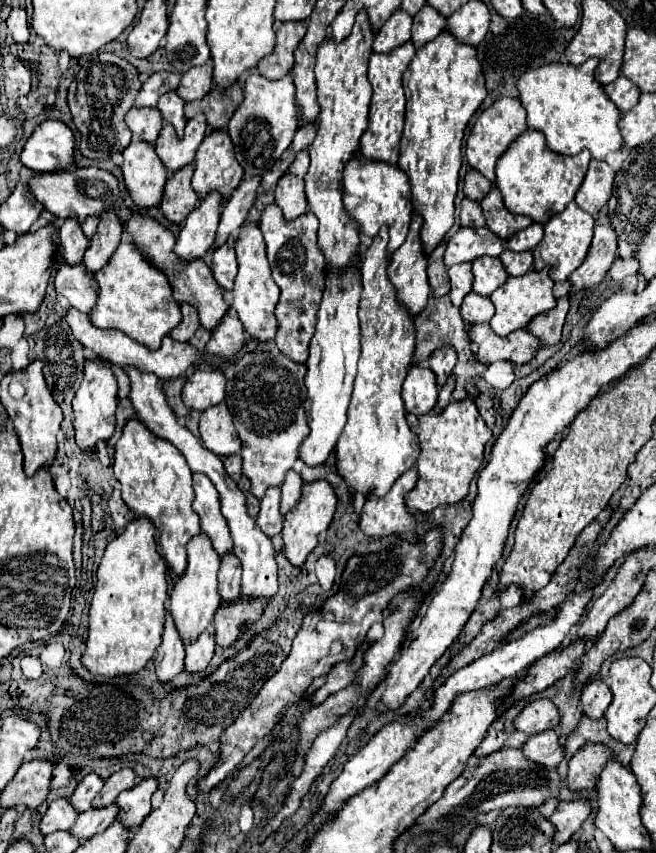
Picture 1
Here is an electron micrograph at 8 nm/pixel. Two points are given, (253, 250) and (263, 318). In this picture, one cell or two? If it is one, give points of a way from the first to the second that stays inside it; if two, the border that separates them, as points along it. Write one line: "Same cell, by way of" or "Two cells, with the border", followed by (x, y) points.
Same cell, by way of (253, 262), (261, 273), (261, 289), (260, 301), (259, 315)

